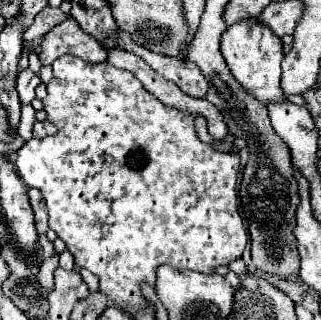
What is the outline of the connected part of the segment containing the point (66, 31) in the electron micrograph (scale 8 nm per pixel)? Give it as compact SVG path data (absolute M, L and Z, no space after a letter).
M68 17L64 23L56 25L44 35L38 59L42 65L52 65L62 55L76 55L88 63L106 61L104 45L92 41L92 37L88 37L88 33L84 33L72 17Z

